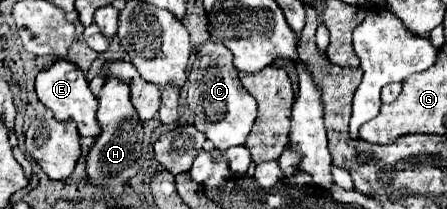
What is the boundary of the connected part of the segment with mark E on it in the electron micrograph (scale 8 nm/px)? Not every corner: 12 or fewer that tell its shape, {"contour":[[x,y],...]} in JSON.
{"contour":[[65,59],[39,71],[39,101],[95,137],[97,99]]}

